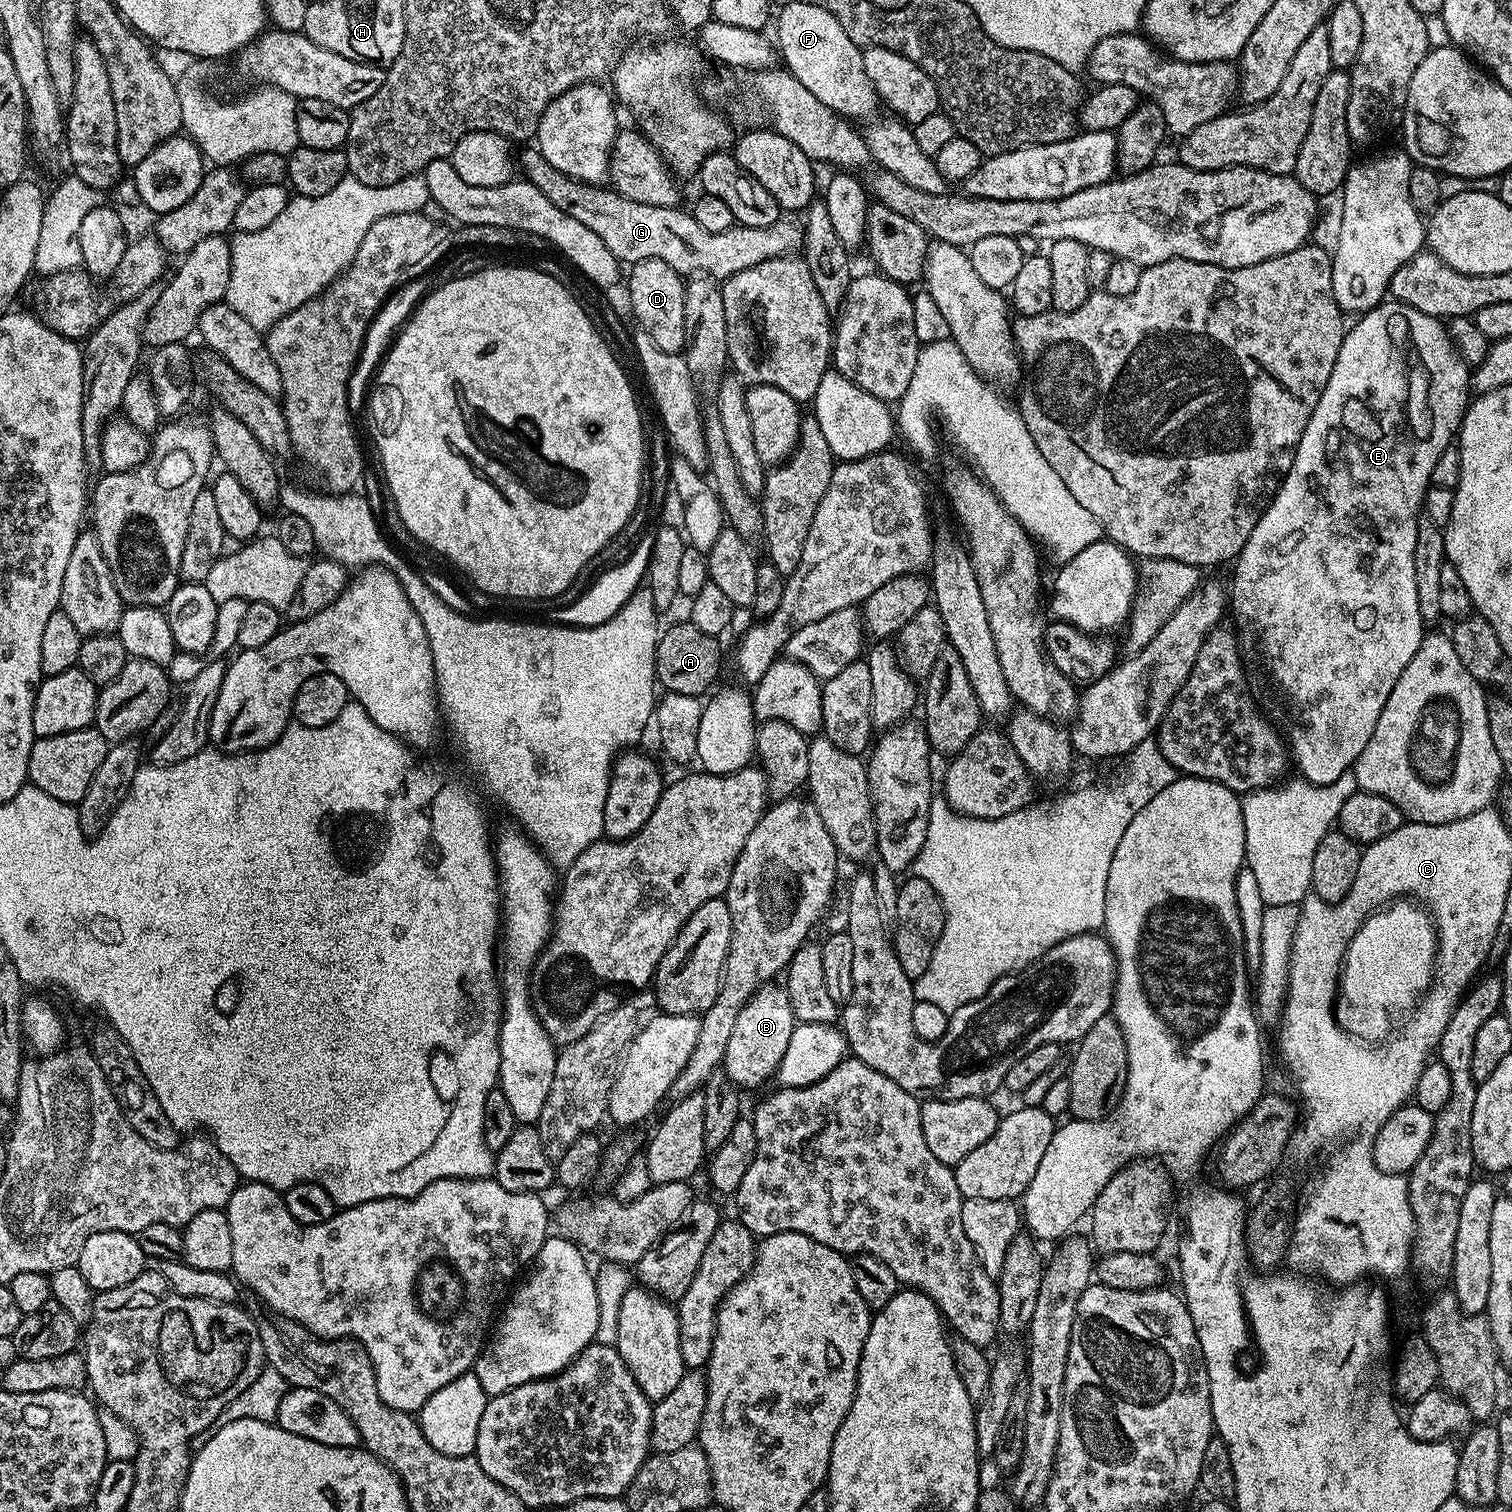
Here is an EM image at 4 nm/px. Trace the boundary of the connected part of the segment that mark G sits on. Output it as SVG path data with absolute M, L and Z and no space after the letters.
M532 146L519 153L518 168L523 179L542 190L550 202L570 214L575 221L582 222L587 229L594 230L606 244L611 254L625 265L637 264L646 258L658 258L666 262L666 266L674 266L681 274L705 272L721 282L729 276L748 270L758 262L770 258L778 258L801 251L804 233L795 219L781 218L770 226L746 226L736 224L730 230L722 230L722 234L710 234L710 230L702 230L698 222L694 222L691 211L677 206L646 206L646 202L630 202L630 198L622 198L611 187L584 184L580 180L572 180L562 170L554 170L546 158Z

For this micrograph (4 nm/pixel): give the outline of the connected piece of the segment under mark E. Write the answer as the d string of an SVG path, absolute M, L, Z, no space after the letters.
M1391 298L1385 299L1377 308L1371 308L1369 312L1363 313L1357 320L1360 321L1353 328L1351 325L1344 333L1342 350L1338 350L1338 358L1334 362L1334 370L1330 370L1330 382L1326 382L1326 390L1322 390L1322 398L1318 398L1318 406L1314 406L1314 414L1310 414L1310 422L1306 422L1306 430L1298 442L1290 470L1281 480L1280 489L1276 491L1276 495L1273 496L1268 504L1267 510L1258 518L1258 526L1254 526L1246 546L1242 546L1239 556L1234 561L1236 573L1232 576L1232 588L1230 584L1230 616L1236 619L1234 628L1238 633L1238 643L1243 655L1248 658L1253 656L1260 663L1261 670L1272 679L1273 686L1280 691L1280 696L1284 699L1285 706L1300 719L1289 722L1288 732L1286 728L1286 743L1290 749L1291 763L1294 768L1297 768L1296 772L1303 779L1314 784L1331 783L1341 777L1342 774L1349 772L1355 765L1358 754L1362 754L1362 750L1366 750L1366 742L1370 742L1370 734L1374 734L1374 726L1378 726L1378 718L1386 706L1386 698L1390 698L1390 690L1394 690L1394 682L1398 682L1398 678L1402 675L1402 670L1406 670L1410 658L1414 658L1414 654L1418 651L1418 646L1426 634L1424 619L1422 614L1418 614L1418 586L1414 583L1414 538L1418 538L1418 522L1422 515L1424 495L1428 493L1432 482L1434 465L1437 464L1442 450L1446 450L1453 443L1457 433L1459 433L1460 424L1464 420L1464 414L1467 412L1470 403L1470 395L1468 396L1468 392L1470 393L1470 365L1460 357L1460 352L1457 350L1456 345L1453 344L1447 327L1441 321L1435 320L1430 314L1422 314L1418 310L1414 310L1414 306L1406 306L1401 300L1393 300Z

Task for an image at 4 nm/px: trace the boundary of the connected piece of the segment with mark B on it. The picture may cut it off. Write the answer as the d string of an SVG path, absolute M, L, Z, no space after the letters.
M776 982L760 985L755 994L738 1010L734 1030L730 1033L730 1042L726 1045L722 1071L744 1090L756 1088L767 1080L771 1081L782 1062L782 1054L786 1054L786 1045L790 1043L790 1034L797 1023L790 998L783 987Z

